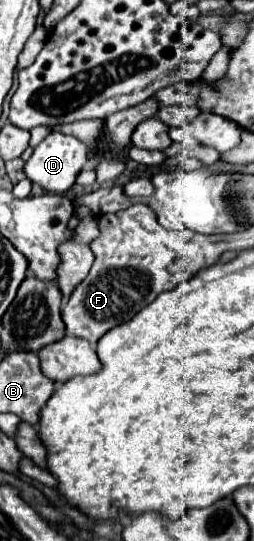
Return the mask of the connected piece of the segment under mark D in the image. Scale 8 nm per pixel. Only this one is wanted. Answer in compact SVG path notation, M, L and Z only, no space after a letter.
M52 131L38 147L34 147L32 157L26 161L26 177L40 185L44 191L48 193L66 193L74 183L78 173L86 167L88 159L86 159L86 145L82 141L78 141L72 135L62 135Z

